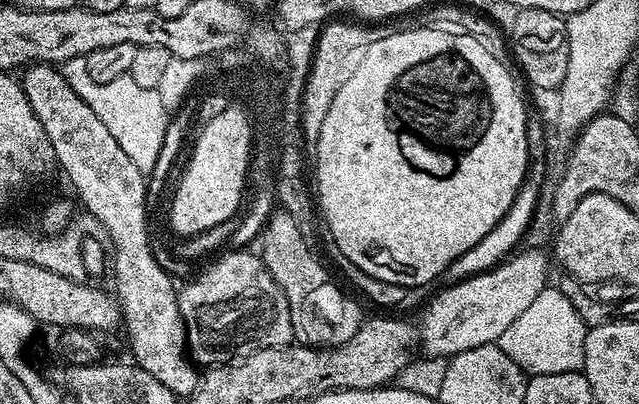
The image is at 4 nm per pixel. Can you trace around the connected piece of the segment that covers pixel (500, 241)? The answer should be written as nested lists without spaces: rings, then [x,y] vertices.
[[[535,111],[529,112],[526,119],[526,139],[528,140],[528,170],[524,172],[524,181],[520,185],[518,195],[514,195],[514,203],[510,203],[506,215],[502,215],[502,219],[498,219],[496,226],[486,235],[482,235],[482,239],[478,239],[478,243],[474,243],[474,247],[470,247],[470,251],[458,255],[458,259],[454,259],[454,263],[450,263],[446,267],[446,271],[440,273],[439,280],[444,281],[445,286],[457,285],[458,282],[465,281],[467,277],[477,277],[480,273],[487,273],[488,270],[495,269],[523,239],[524,232],[527,231],[528,224],[531,223],[532,216],[536,213],[536,204],[540,199],[542,200],[541,189],[546,175],[546,149],[550,140],[549,130],[544,130],[544,121]]]

